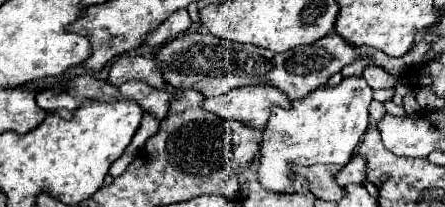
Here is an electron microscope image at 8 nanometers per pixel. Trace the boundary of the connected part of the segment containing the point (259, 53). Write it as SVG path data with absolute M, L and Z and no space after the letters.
M187 33L181 35L167 45L163 45L155 53L163 77L167 85L171 87L193 87L201 91L205 97L211 95L223 95L229 89L241 87L241 85L273 85L281 89L291 101L293 99L303 99L307 93L313 89L321 87L327 83L327 79L341 71L345 65L353 63L355 59L371 59L373 65L383 67L387 73L391 73L397 81L401 81L401 73L407 69L407 65L401 59L391 59L389 55L377 51L377 49L353 49L353 45L345 45L337 33L329 33L317 43L311 45L301 45L297 49L291 49L289 53L273 53L261 47L253 45L239 45L235 41L225 41L217 39L211 33Z

